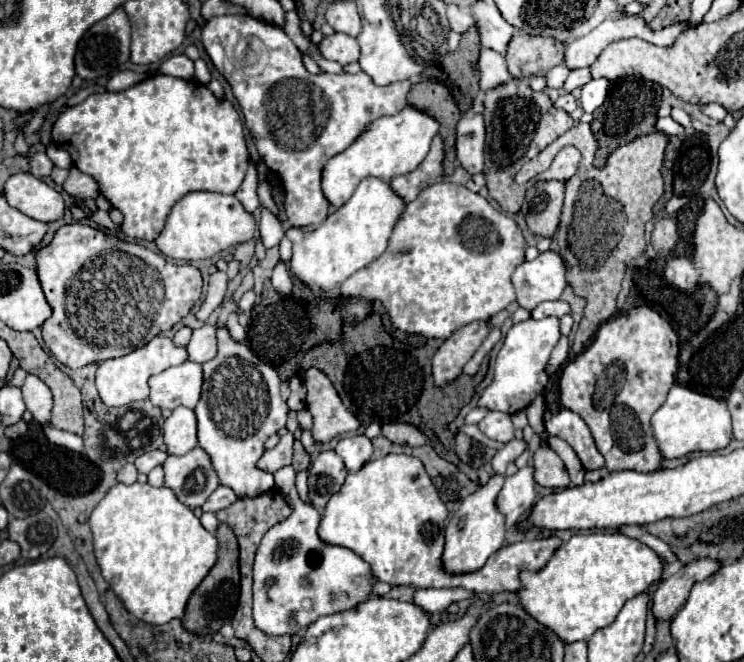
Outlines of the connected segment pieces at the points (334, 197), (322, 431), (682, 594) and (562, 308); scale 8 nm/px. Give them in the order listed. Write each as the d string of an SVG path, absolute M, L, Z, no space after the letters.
M406 106L396 116L384 116L374 120L374 124L344 152L336 154L322 168L322 192L330 206L340 208L356 190L356 186L372 176L384 182L390 182L394 176L404 176L418 168L418 164L426 158L430 150L432 138L438 134L440 124L412 106Z
M308 368L304 372L304 384L308 388L306 410L312 414L312 436L318 444L326 444L334 436L356 432L360 428L360 422L344 408L324 372Z
M702 558L694 560L694 564L682 566L682 570L678 570L674 576L664 578L652 598L652 614L656 616L656 620L672 620L680 606L684 606L684 602L688 600L690 588L696 582L712 576L718 568L720 564L716 560Z
M554 300L554 302L542 302L538 304L534 310L532 310L532 318L540 320L540 318L546 318L546 316L554 316L554 318L562 318L570 314L570 306L562 300Z

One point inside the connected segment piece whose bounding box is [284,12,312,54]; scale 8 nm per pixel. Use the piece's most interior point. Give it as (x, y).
(292, 25)

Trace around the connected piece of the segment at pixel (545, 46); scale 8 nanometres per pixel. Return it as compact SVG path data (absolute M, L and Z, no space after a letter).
M516 34L506 48L506 64L514 80L542 76L562 64L564 44L548 36Z

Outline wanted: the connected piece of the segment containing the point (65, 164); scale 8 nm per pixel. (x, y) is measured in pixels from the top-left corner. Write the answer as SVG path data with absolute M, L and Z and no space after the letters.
M46 150L48 158L54 162L54 166L58 168L72 168L72 158L68 152L64 150Z

